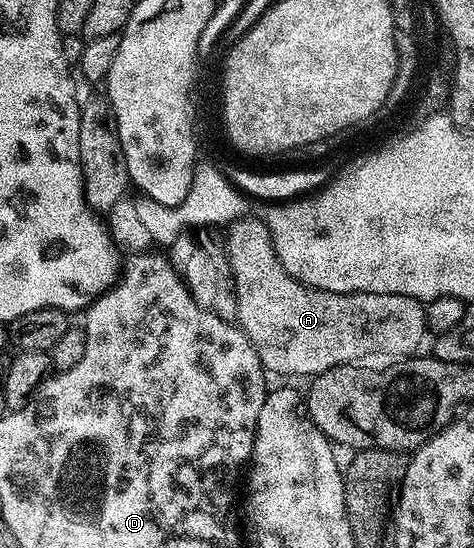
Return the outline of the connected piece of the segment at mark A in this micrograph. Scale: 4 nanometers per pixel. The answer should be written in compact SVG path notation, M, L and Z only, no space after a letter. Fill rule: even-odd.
M238 218L228 225L229 233L223 249L229 260L234 294L237 296L237 318L245 337L253 343L259 362L266 373L277 376L312 378L341 364L357 364L364 356L409 358L418 351L421 339L427 336L425 304L403 294L371 294L370 292L324 292L299 283L279 262L275 246L264 219Z

